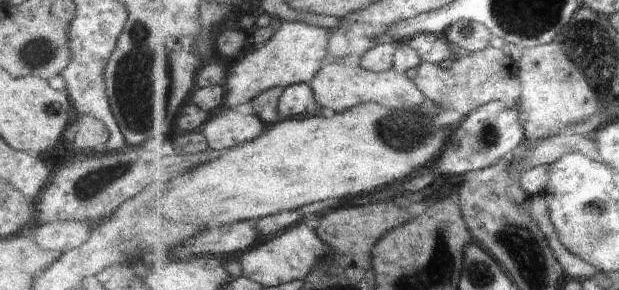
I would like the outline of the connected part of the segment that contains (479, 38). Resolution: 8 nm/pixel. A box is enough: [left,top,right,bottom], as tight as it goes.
[446,20,494,53]

